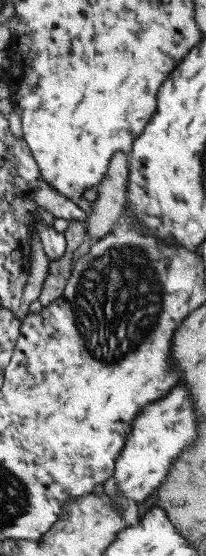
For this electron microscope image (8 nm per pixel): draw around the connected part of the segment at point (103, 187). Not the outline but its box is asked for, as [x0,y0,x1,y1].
[84,152,128,242]

